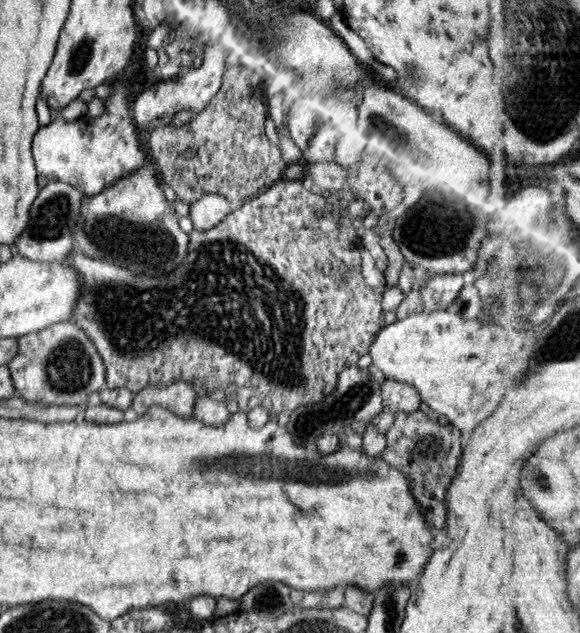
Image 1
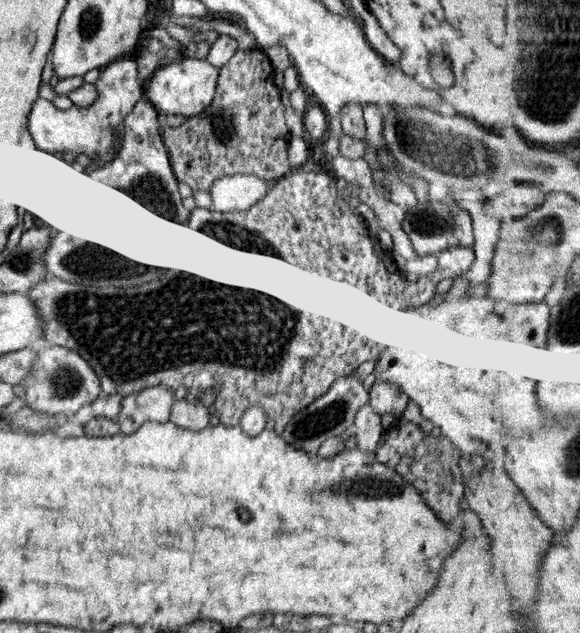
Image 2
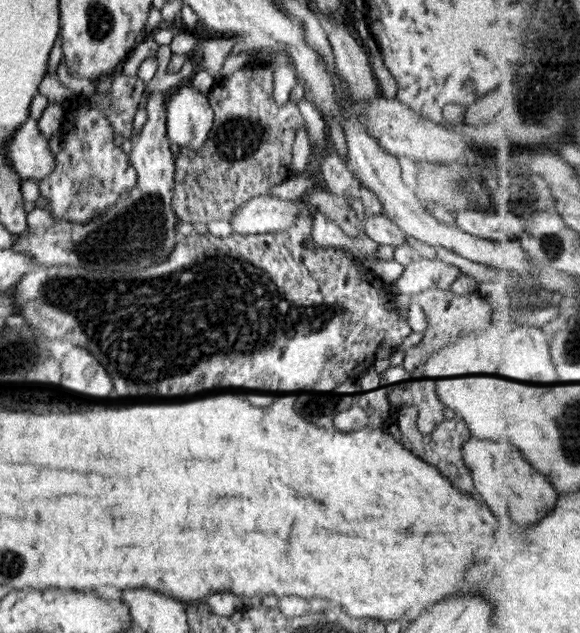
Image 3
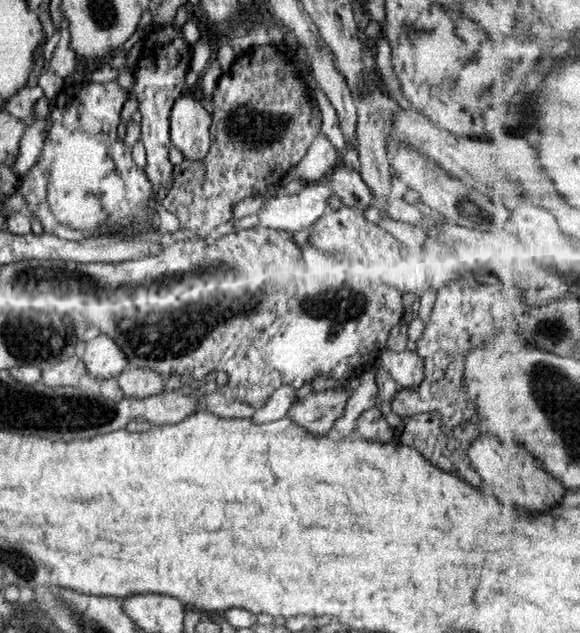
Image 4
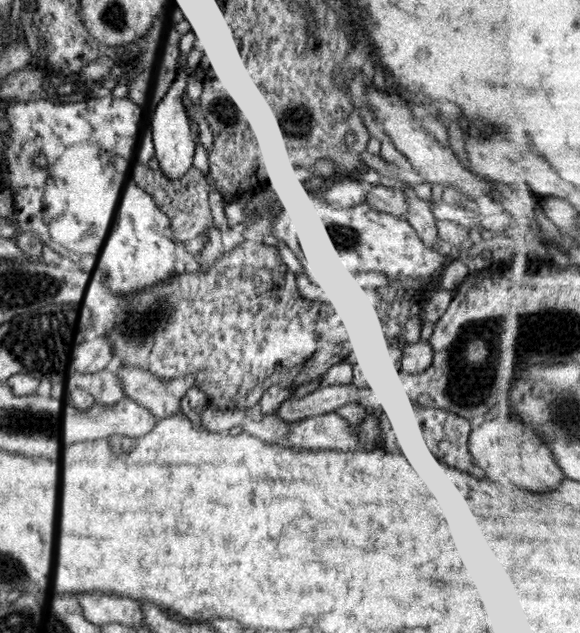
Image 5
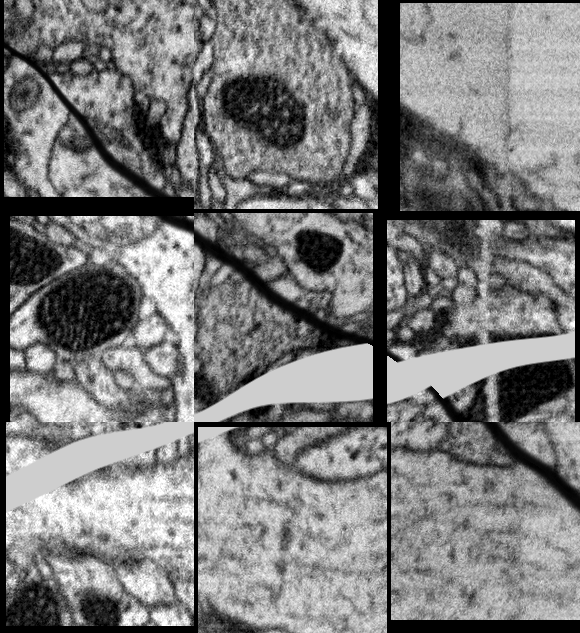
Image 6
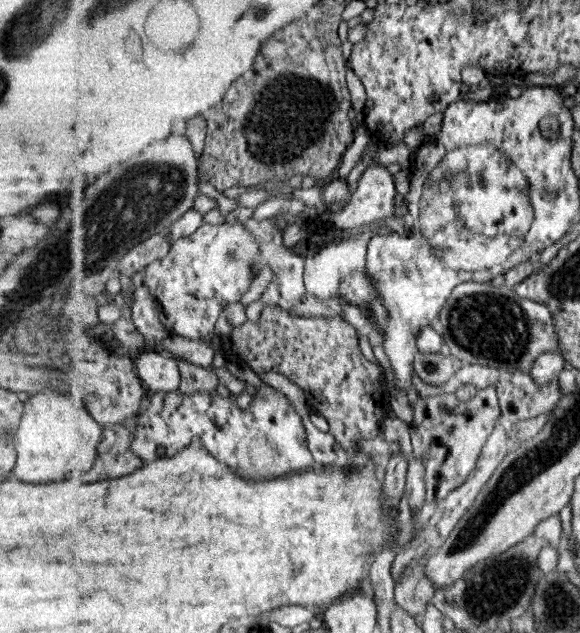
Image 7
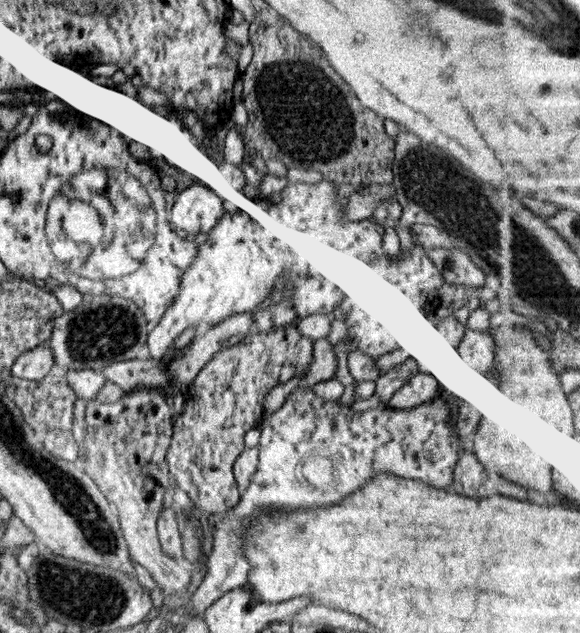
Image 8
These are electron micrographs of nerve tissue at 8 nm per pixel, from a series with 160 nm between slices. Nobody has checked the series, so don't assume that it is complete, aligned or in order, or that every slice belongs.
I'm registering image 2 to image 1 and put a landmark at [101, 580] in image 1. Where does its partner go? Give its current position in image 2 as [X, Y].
[87, 598]

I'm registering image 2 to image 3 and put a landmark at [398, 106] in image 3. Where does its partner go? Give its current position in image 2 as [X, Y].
[405, 81]

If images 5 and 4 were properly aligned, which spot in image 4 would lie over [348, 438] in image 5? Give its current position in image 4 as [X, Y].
[373, 433]

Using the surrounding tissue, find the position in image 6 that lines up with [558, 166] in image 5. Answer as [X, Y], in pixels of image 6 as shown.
[545, 180]

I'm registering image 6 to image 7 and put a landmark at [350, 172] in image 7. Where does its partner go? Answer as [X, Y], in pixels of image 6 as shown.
[208, 169]

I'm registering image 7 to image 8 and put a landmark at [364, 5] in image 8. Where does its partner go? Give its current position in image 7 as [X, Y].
[218, 9]

